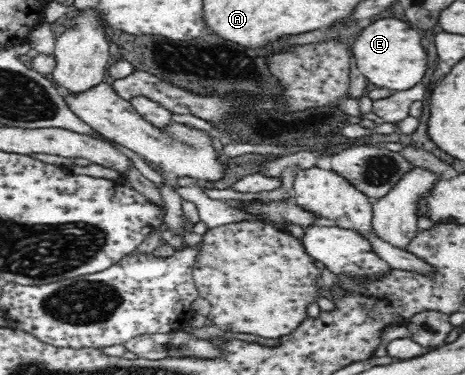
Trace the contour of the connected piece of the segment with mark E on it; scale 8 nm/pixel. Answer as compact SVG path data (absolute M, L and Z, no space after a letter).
M384 17L372 21L360 30L351 44L351 54L356 59L358 70L369 80L372 87L388 88L392 92L408 90L411 86L418 85L426 72L426 54L420 48L420 37L421 33L414 27L410 28L406 22L398 18Z

